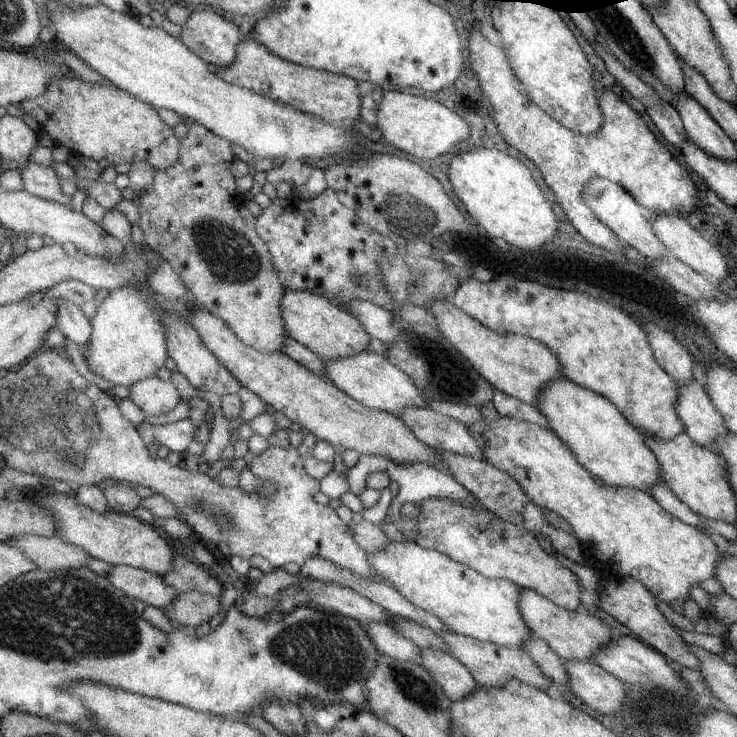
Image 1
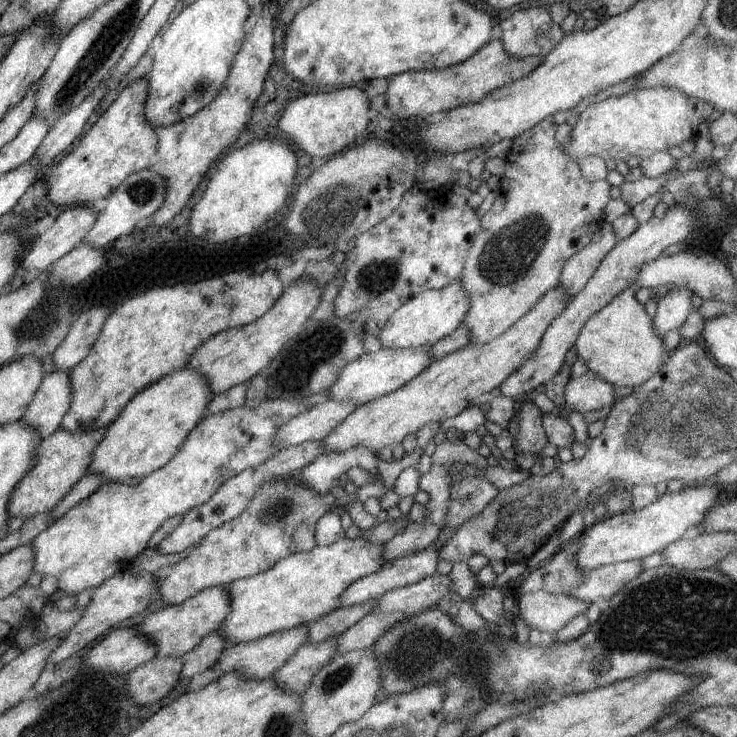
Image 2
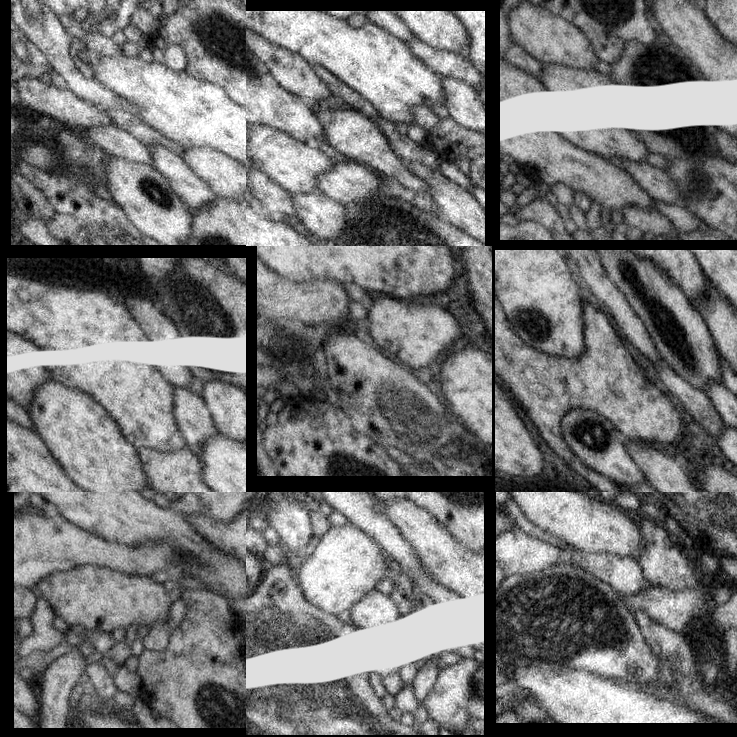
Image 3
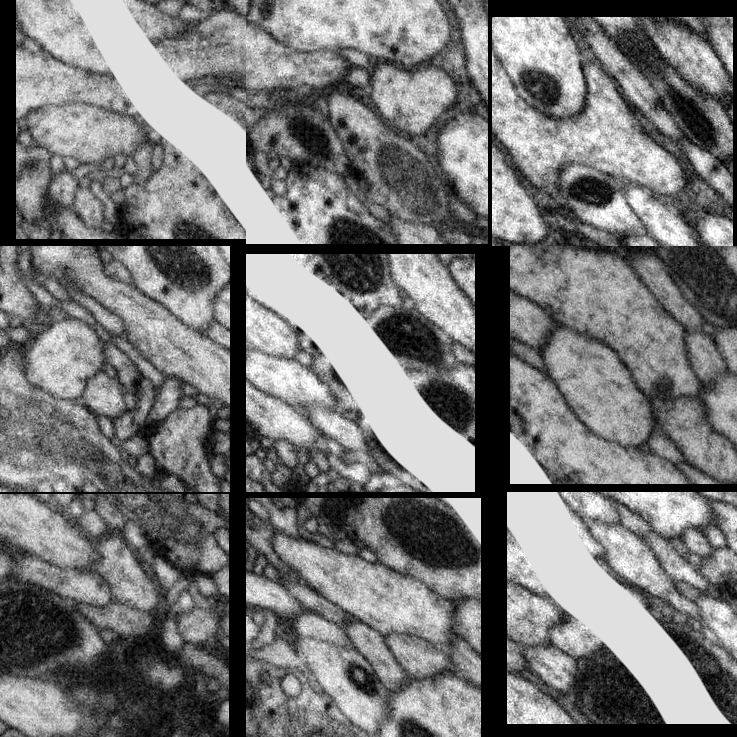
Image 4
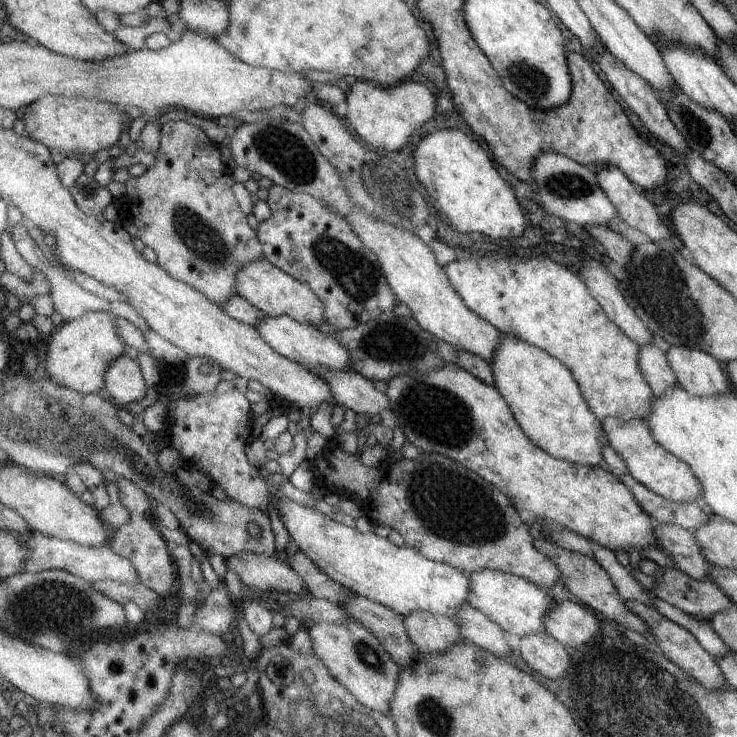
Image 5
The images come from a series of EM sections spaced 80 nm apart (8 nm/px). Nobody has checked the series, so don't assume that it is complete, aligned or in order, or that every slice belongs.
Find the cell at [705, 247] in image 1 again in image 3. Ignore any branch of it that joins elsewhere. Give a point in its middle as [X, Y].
[664, 475]

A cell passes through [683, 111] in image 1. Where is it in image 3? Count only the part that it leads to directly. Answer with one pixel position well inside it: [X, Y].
[734, 413]

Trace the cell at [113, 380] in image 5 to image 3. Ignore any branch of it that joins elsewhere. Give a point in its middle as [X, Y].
[376, 612]

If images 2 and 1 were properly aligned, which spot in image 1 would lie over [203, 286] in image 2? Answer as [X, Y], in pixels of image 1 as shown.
[533, 286]

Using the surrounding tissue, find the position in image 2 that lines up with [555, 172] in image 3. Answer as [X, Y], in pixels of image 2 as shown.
[437, 407]

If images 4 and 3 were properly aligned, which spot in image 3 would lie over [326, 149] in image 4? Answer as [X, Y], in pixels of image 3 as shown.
[316, 381]

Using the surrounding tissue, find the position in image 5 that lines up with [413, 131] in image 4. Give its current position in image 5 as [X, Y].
[398, 149]

